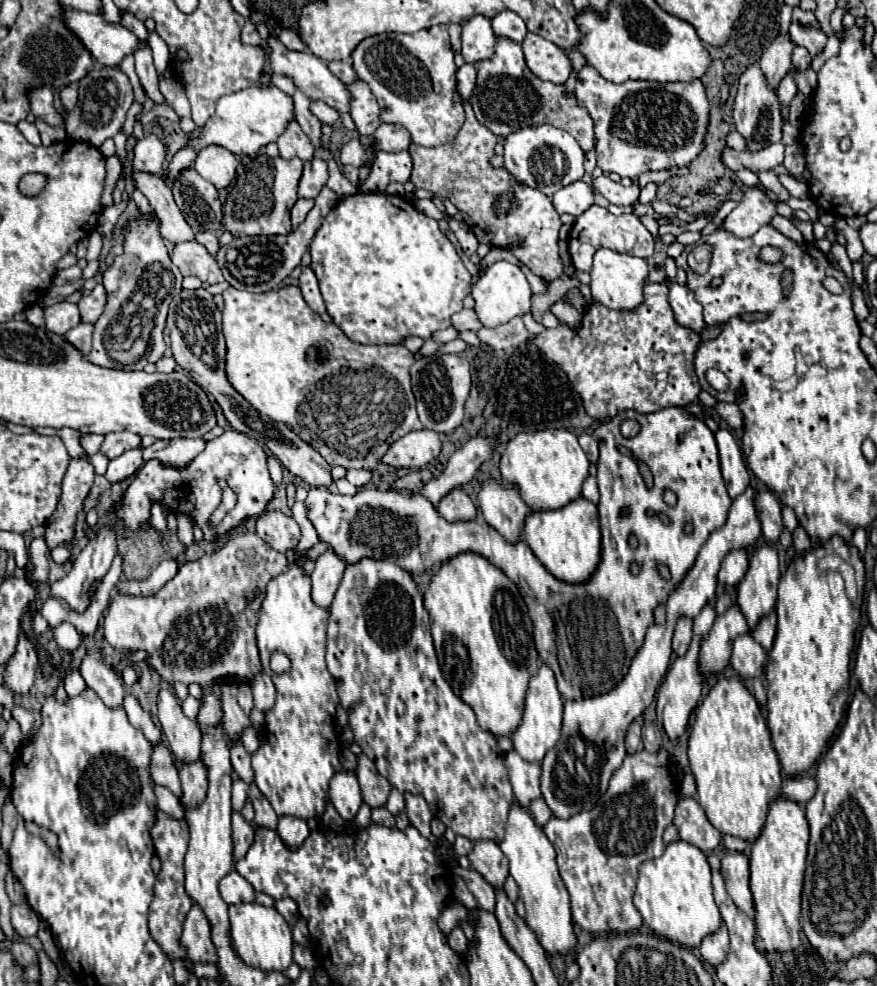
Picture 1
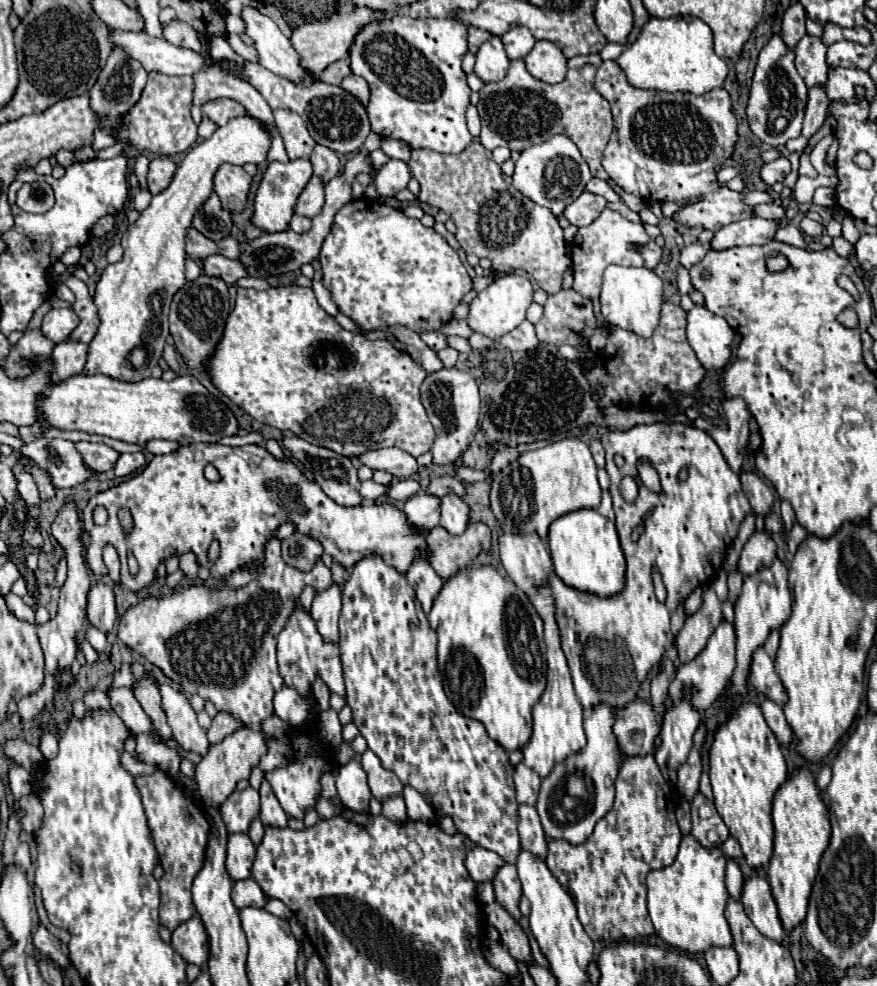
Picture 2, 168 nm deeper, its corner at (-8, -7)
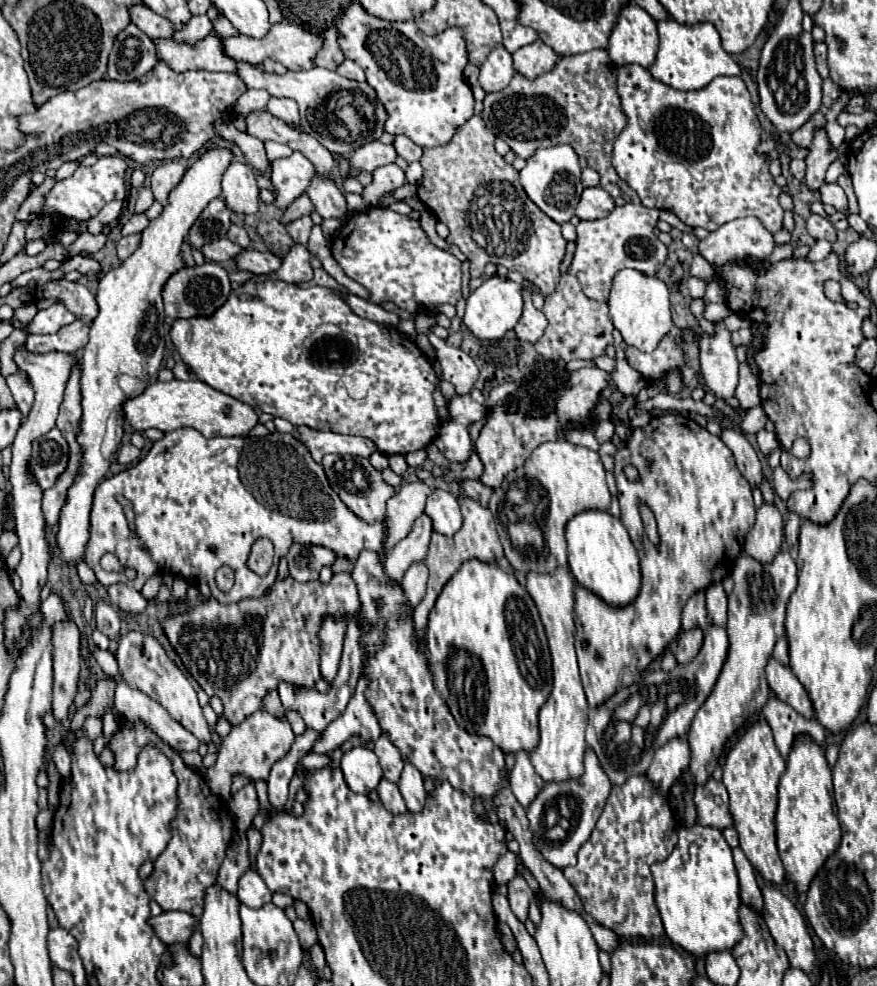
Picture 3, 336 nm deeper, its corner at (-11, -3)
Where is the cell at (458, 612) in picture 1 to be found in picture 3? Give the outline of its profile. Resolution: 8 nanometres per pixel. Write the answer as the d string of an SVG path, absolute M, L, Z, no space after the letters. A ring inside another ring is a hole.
M467 560L465 564L461 564L461 568L457 570L457 574L445 584L445 588L441 590L433 610L429 612L429 624L427 624L427 650L429 650L429 662L433 666L433 680L435 680L435 688L437 692L441 692L441 698L445 700L449 712L453 714L453 718L457 720L457 724L461 728L465 728L469 734L477 734L477 736L487 736L493 740L493 744L497 744L503 752L533 752L535 746L539 744L539 724L537 724L537 714L541 710L541 706L547 702L549 694L551 694L551 686L553 686L553 672L551 672L551 654L549 654L549 646L547 646L547 638L545 638L545 630L543 624L539 620L539 612L535 602L531 600L531 596L527 594L527 590L523 590L523 586L517 582L517 578L509 572L503 572L497 564L487 564L481 560Z

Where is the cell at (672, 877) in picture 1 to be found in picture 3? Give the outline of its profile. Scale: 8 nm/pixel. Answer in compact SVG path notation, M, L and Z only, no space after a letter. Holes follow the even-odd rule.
M693 824L679 830L675 850L665 862L651 868L655 880L655 902L667 938L693 956L731 950L741 940L739 880L731 848L721 830Z

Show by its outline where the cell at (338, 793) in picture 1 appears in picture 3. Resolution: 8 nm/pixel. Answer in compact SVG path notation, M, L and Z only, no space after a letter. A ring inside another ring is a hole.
M357 746L345 752L341 760L341 770L349 788L357 794L369 794L371 790L375 790L383 776L375 752L365 746Z

